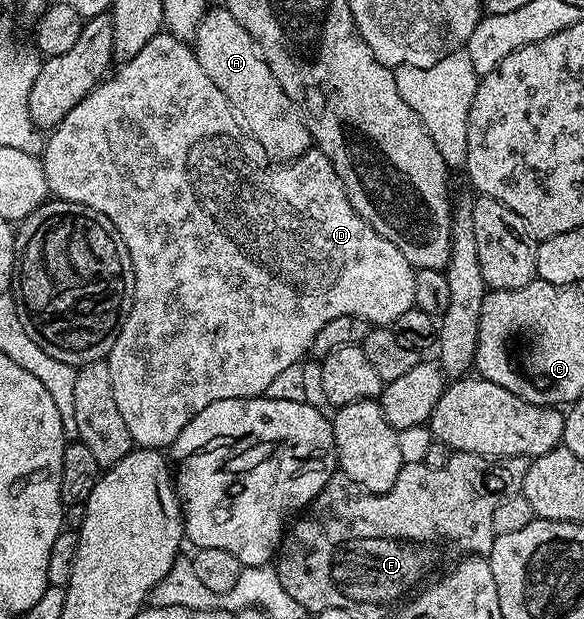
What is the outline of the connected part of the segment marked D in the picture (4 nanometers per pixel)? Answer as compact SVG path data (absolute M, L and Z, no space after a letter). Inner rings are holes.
M169 32L157 34L148 40L148 44L144 44L142 51L132 56L132 60L121 63L117 69L99 82L92 92L88 92L88 96L84 96L84 100L80 100L80 104L76 104L76 108L64 116L59 126L49 131L40 161L44 168L47 191L57 201L84 204L108 216L116 232L120 232L120 240L124 240L128 248L134 269L134 299L116 336L116 344L112 344L108 355L112 372L112 396L135 447L165 451L173 447L184 424L188 424L192 416L204 412L208 404L216 404L216 400L265 395L272 380L284 368L301 363L310 354L310 345L316 332L320 332L328 320L336 320L336 316L347 314L365 318L374 326L389 327L396 316L404 316L404 312L415 309L415 267L411 266L404 252L392 244L392 240L384 240L384 236L380 236L380 232L372 229L358 215L356 208L352 208L344 184L340 176L336 176L336 168L328 156L311 148L292 162L272 164L261 144L246 133L246 127L230 107L224 92L220 92L220 88L212 84L208 72L200 68L200 60L194 55L189 41Z

